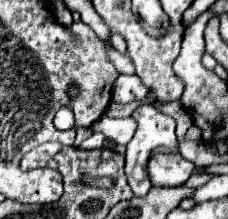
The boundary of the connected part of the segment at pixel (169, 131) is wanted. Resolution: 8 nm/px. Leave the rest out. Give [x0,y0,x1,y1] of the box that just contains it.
[126,106,176,196]

